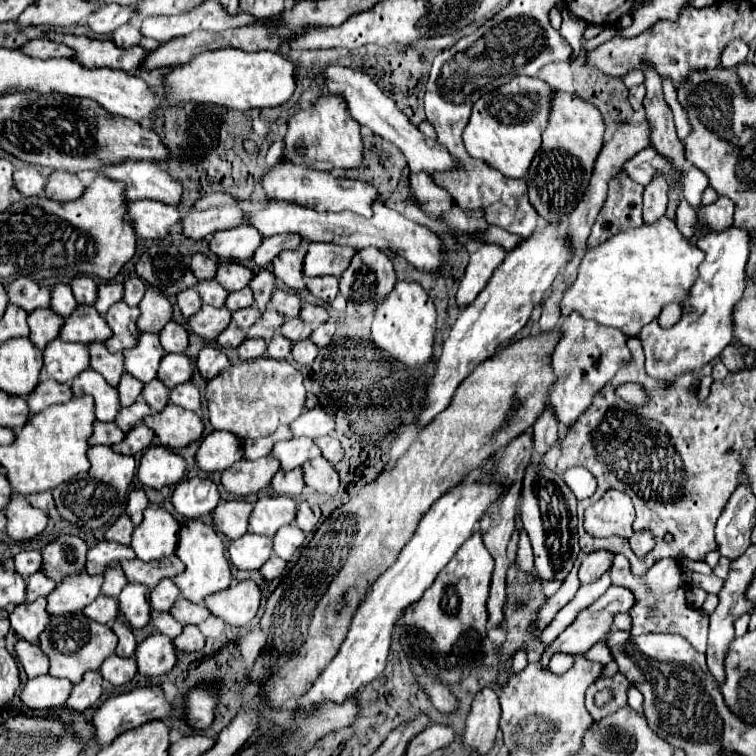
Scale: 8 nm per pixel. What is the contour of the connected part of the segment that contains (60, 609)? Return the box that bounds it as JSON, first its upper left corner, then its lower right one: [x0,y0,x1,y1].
[46,571,102,615]

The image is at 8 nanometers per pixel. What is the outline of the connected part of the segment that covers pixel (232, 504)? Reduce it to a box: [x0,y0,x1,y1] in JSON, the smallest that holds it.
[212,501,252,539]

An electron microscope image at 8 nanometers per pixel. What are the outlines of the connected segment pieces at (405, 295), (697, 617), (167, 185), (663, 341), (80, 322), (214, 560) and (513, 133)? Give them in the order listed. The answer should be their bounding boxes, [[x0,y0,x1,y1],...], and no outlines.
[[372,281,436,369],[612,555,708,653],[102,161,182,207],[638,229,750,381],[58,305,112,343],[174,519,230,603],[462,77,556,177]]

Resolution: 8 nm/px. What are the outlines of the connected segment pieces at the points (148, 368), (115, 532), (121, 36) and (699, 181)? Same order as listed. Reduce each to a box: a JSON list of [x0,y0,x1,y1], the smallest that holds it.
[[124,333,164,383],[104,513,134,545],[112,23,142,47],[682,165,708,209]]

